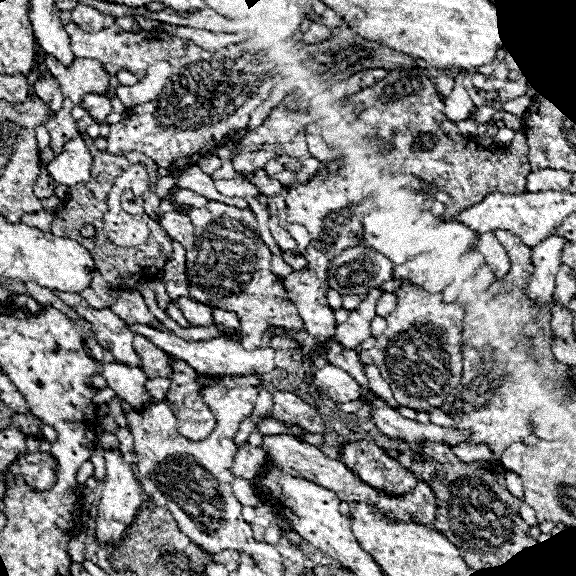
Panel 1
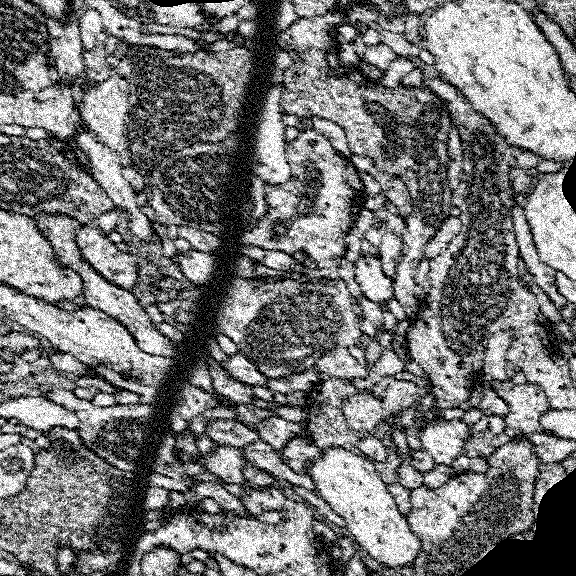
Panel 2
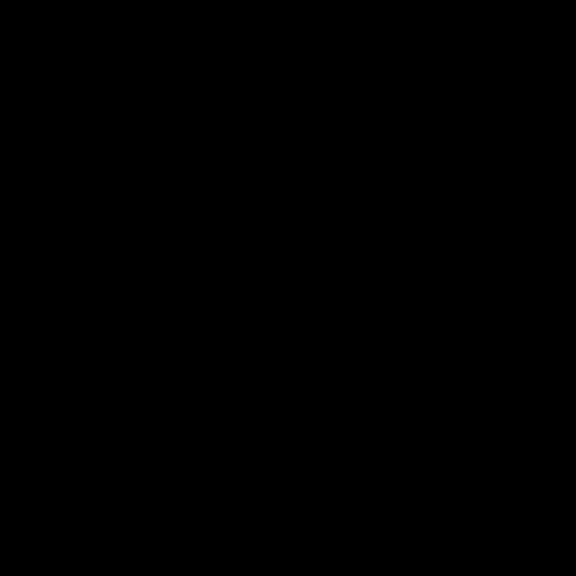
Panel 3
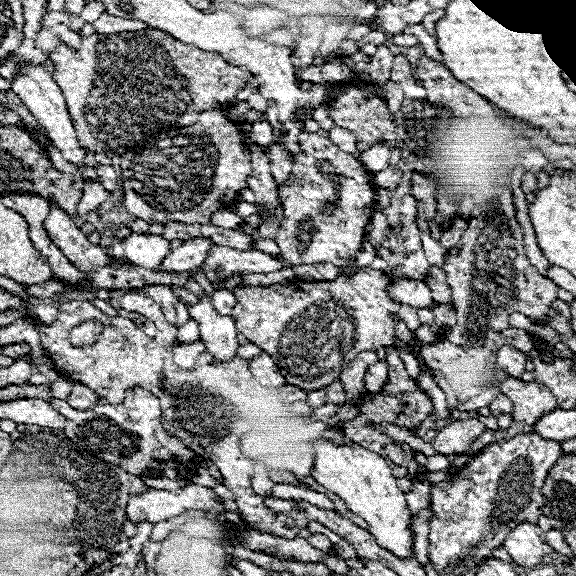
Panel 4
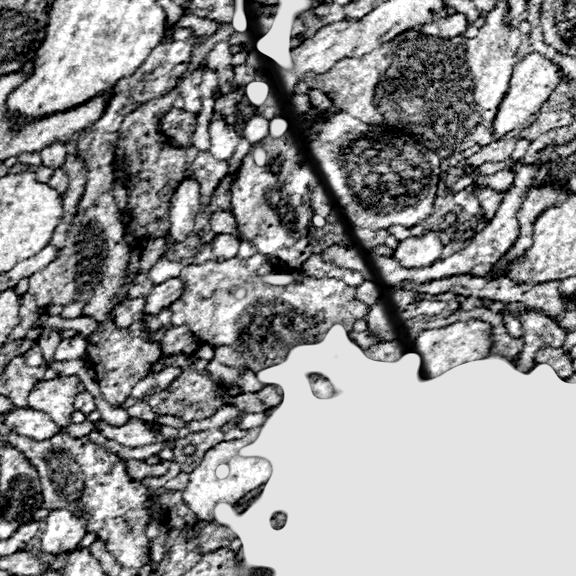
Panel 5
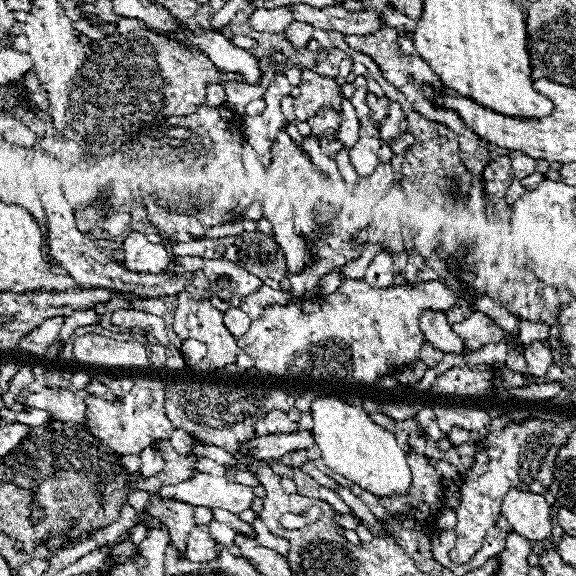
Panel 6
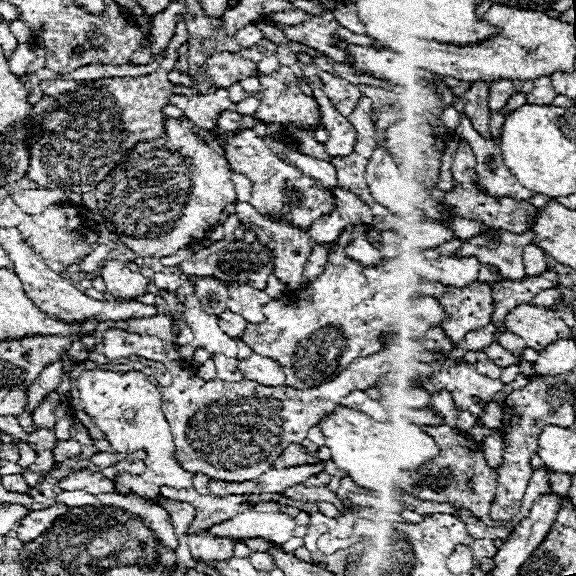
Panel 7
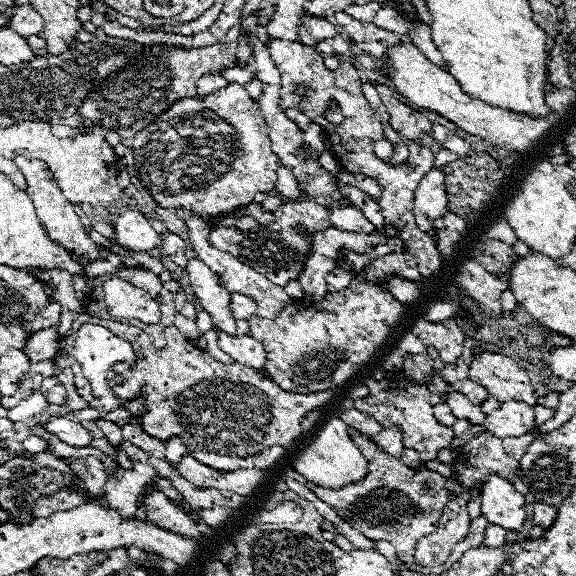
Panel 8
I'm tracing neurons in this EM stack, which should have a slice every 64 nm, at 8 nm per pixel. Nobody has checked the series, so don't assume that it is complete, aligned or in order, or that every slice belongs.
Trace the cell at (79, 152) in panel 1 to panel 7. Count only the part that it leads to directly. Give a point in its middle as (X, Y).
(464, 382)

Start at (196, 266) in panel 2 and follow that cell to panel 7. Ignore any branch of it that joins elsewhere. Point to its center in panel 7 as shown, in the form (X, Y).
(119, 279)

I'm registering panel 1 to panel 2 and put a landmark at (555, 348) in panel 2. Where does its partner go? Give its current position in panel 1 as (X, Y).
(134, 35)

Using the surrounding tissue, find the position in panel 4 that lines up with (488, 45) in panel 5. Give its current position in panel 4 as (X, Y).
(72, 39)

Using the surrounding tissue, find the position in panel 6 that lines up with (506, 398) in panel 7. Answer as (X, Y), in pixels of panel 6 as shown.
(485, 438)

